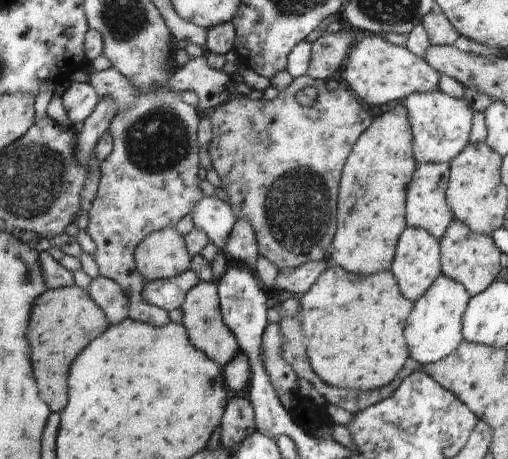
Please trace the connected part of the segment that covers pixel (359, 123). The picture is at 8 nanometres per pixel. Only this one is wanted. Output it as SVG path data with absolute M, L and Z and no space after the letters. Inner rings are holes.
M305 74L294 78L293 82L284 90L279 91L277 97L272 100L265 100L263 97L259 100L250 100L248 96L235 95L223 104L216 106L210 118L213 140L208 146L208 153L214 171L221 178L222 197L231 205L237 218L247 218L251 222L255 238L257 238L258 253L273 262L279 272L281 270L295 270L305 262L328 259L329 252L327 250L331 250L333 234L335 234L335 220L337 220L337 186L339 186L341 168L344 167L345 161L359 136L372 126L371 114L363 108L363 104L359 104L359 100L351 94L351 90L340 87L336 90L328 90L325 84L326 81L312 79ZM307 86L314 86L319 91L313 106L302 106L295 100L295 93Z

